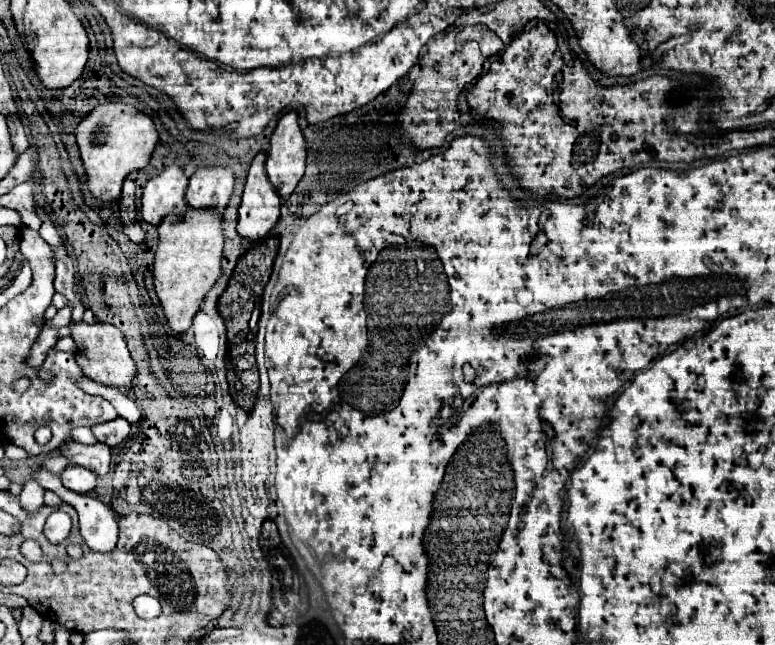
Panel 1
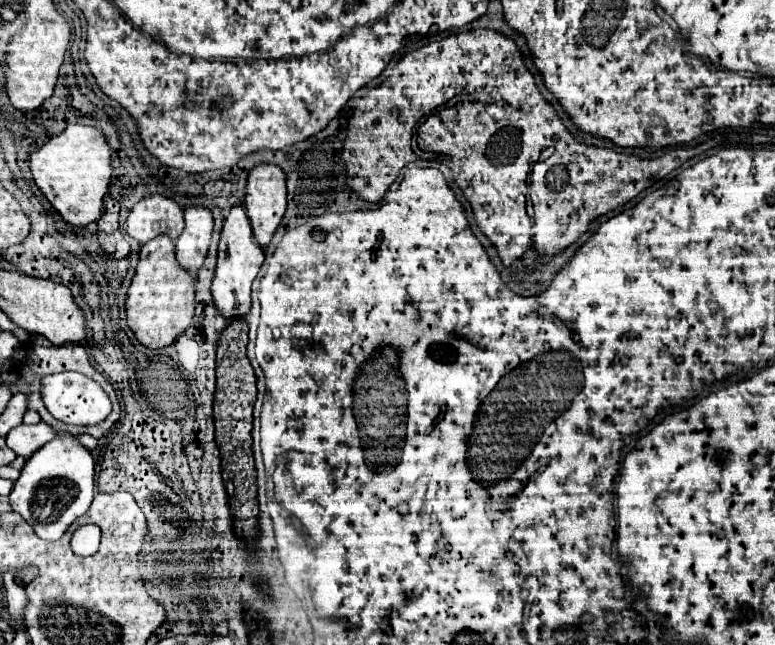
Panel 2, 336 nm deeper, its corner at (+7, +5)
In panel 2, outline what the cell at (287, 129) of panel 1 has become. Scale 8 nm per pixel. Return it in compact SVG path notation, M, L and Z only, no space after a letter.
M257 165L247 179L243 207L257 245L267 247L287 209L285 173L277 165Z

